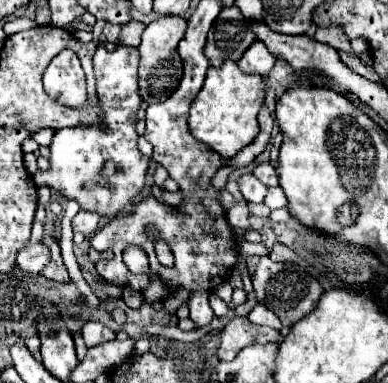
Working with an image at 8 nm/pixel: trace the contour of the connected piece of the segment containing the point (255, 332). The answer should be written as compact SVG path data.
M235 316L227 322L227 326L221 332L221 346L219 346L219 358L221 360L233 360L239 350L251 344L281 344L283 336L281 332L269 328L269 326L257 326L249 322L247 318Z

